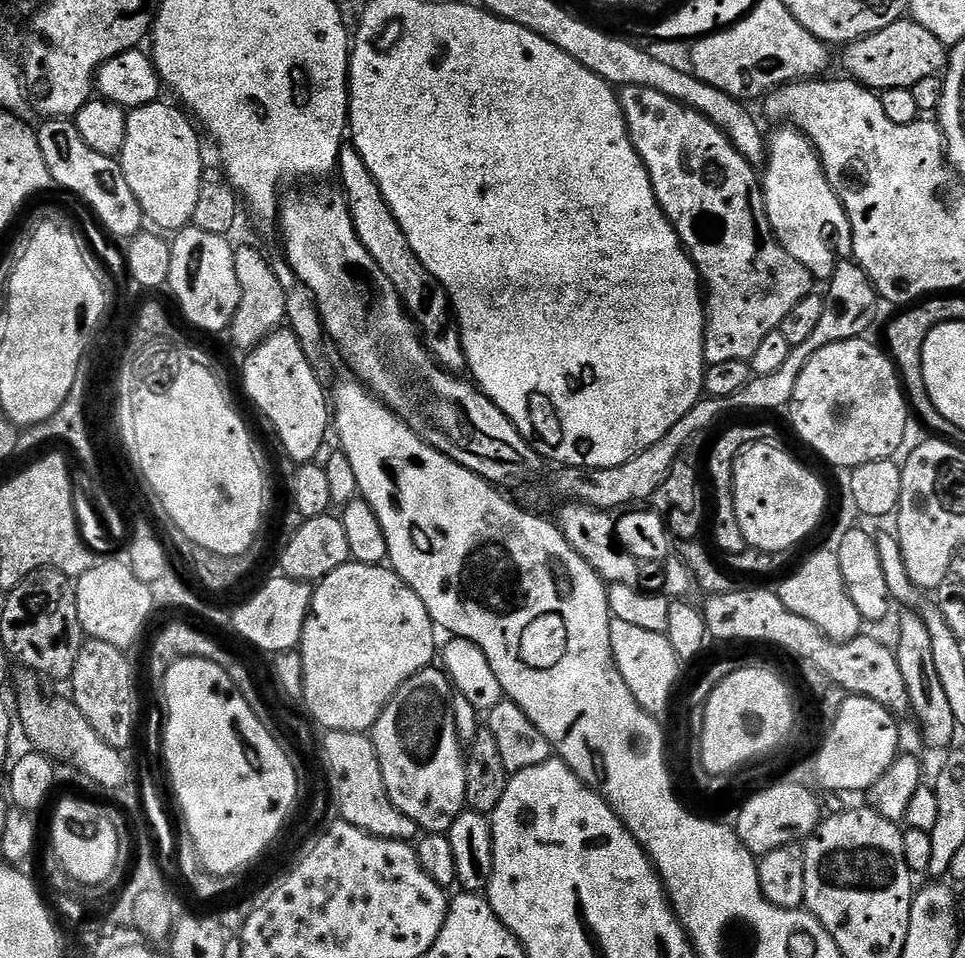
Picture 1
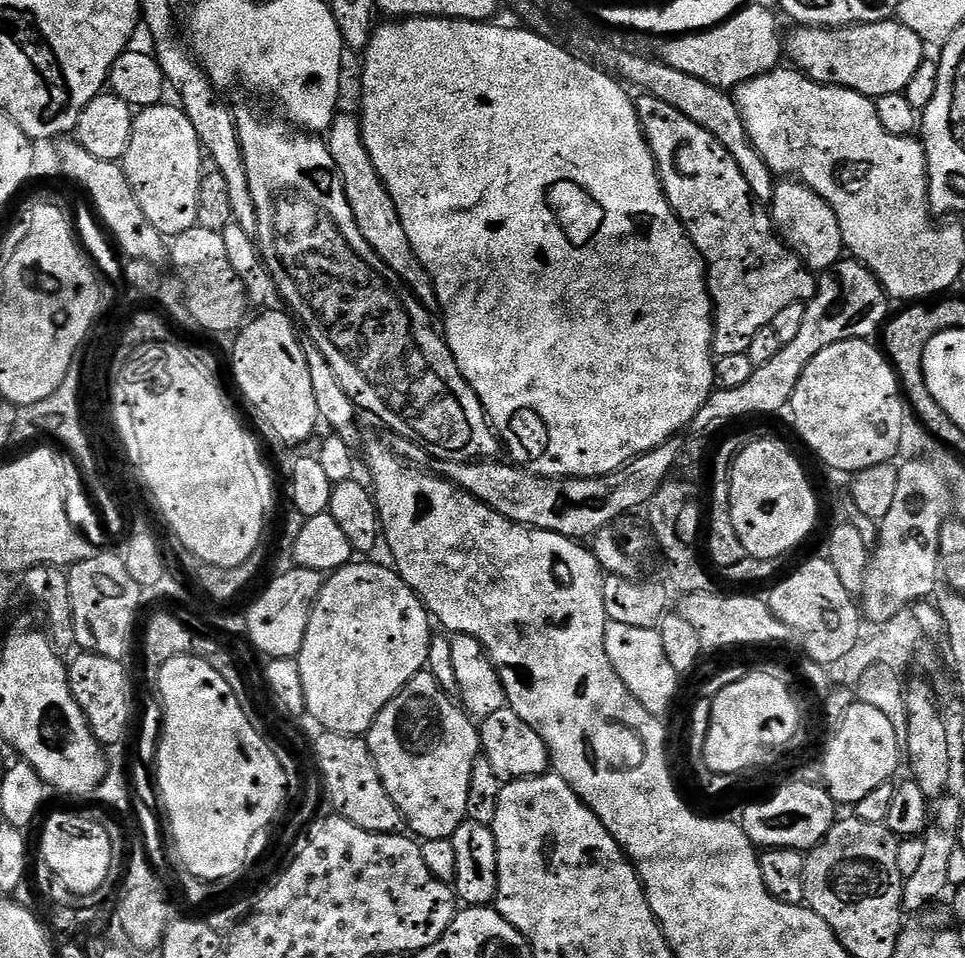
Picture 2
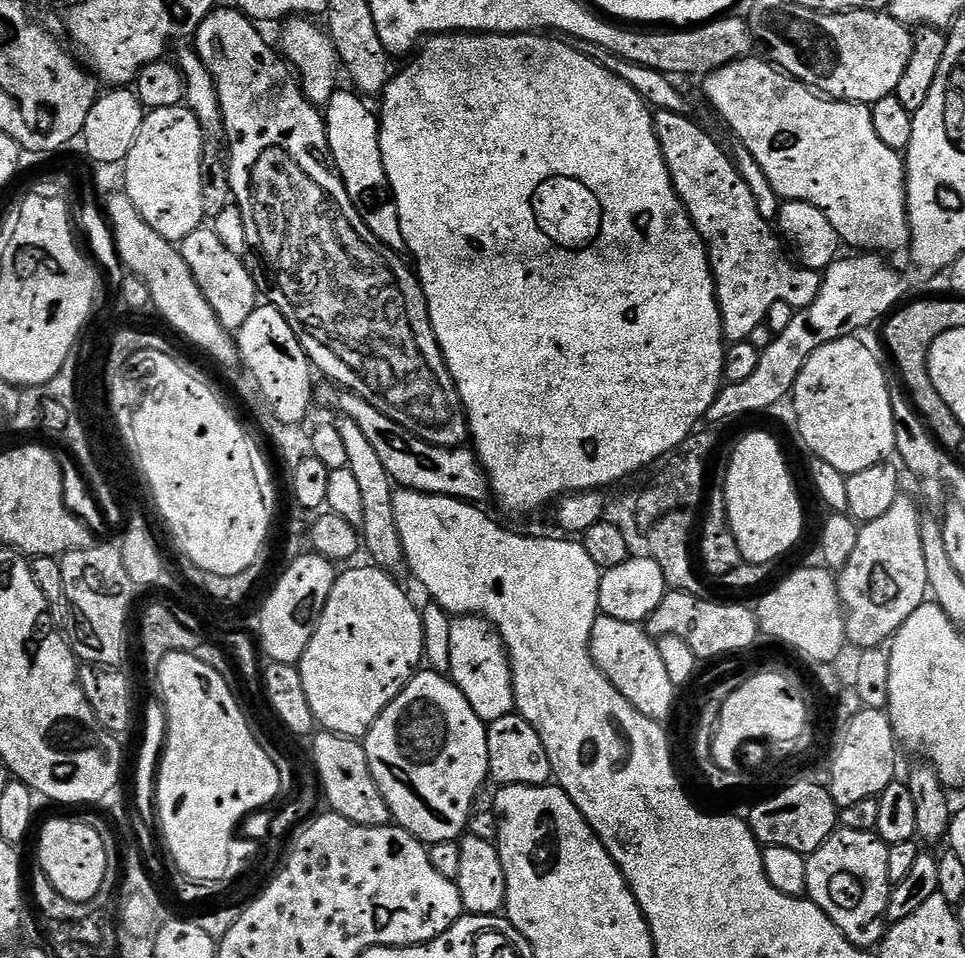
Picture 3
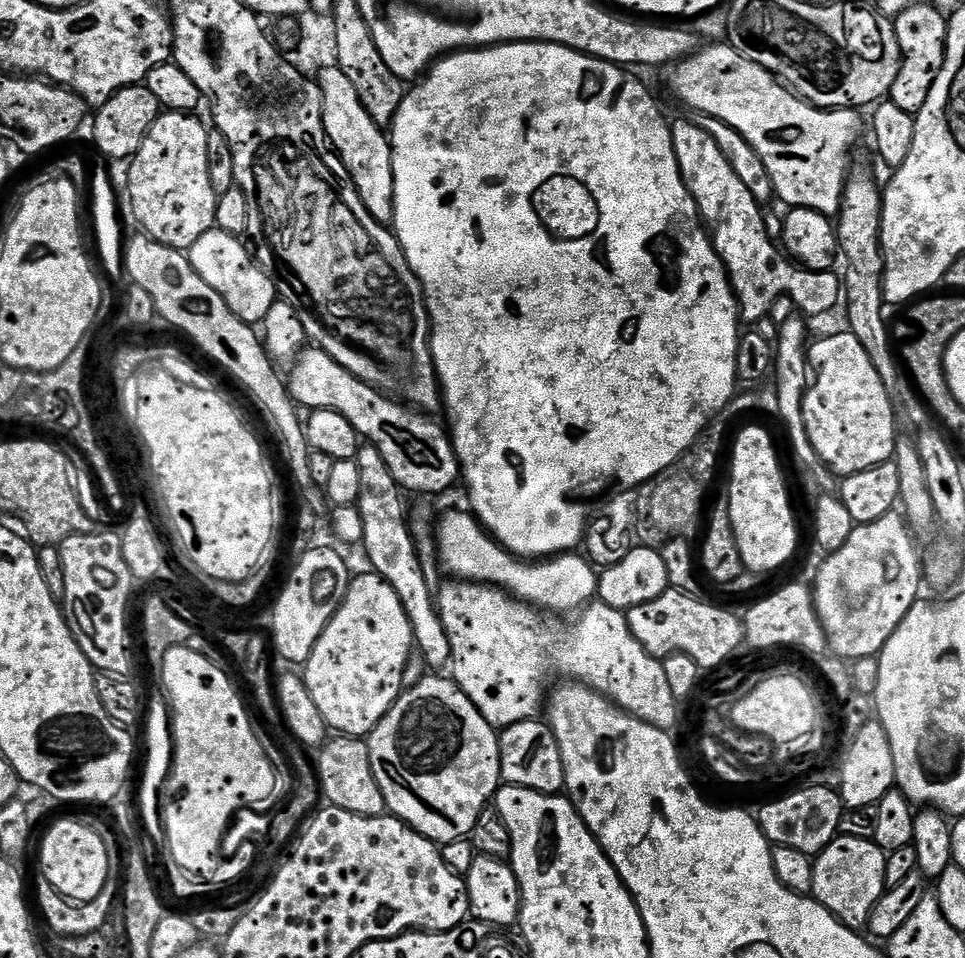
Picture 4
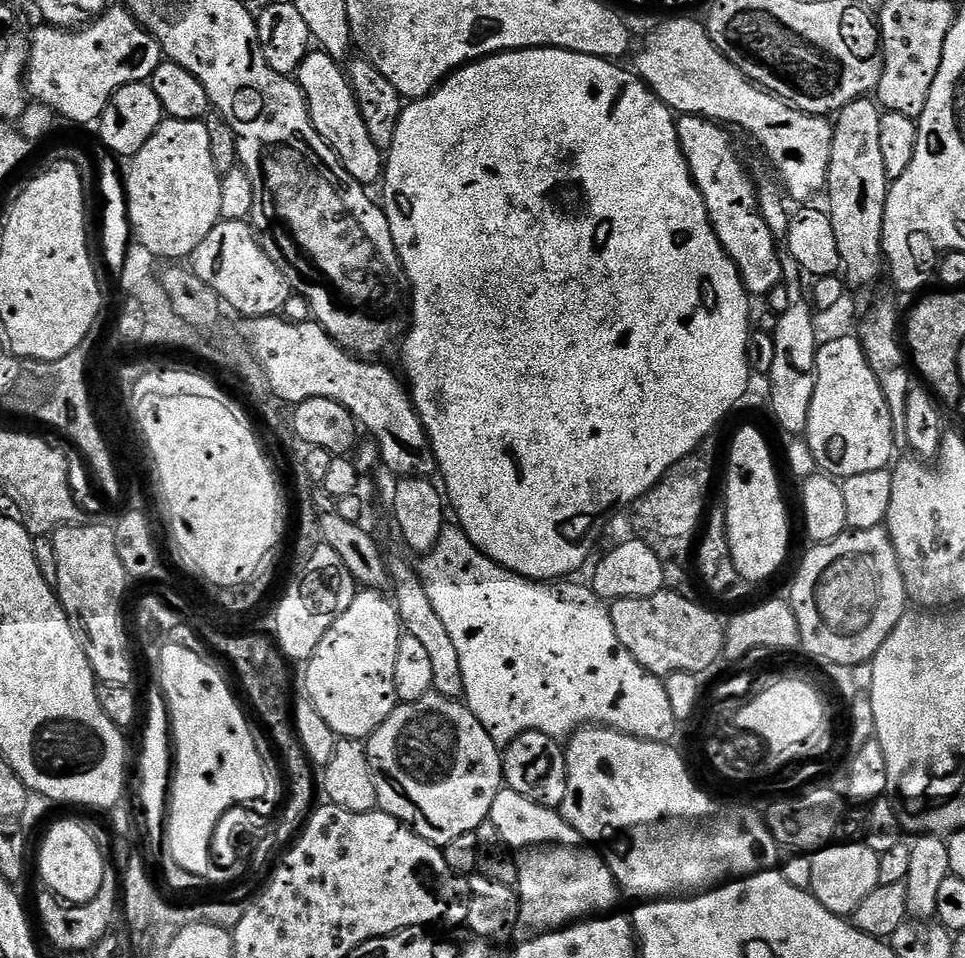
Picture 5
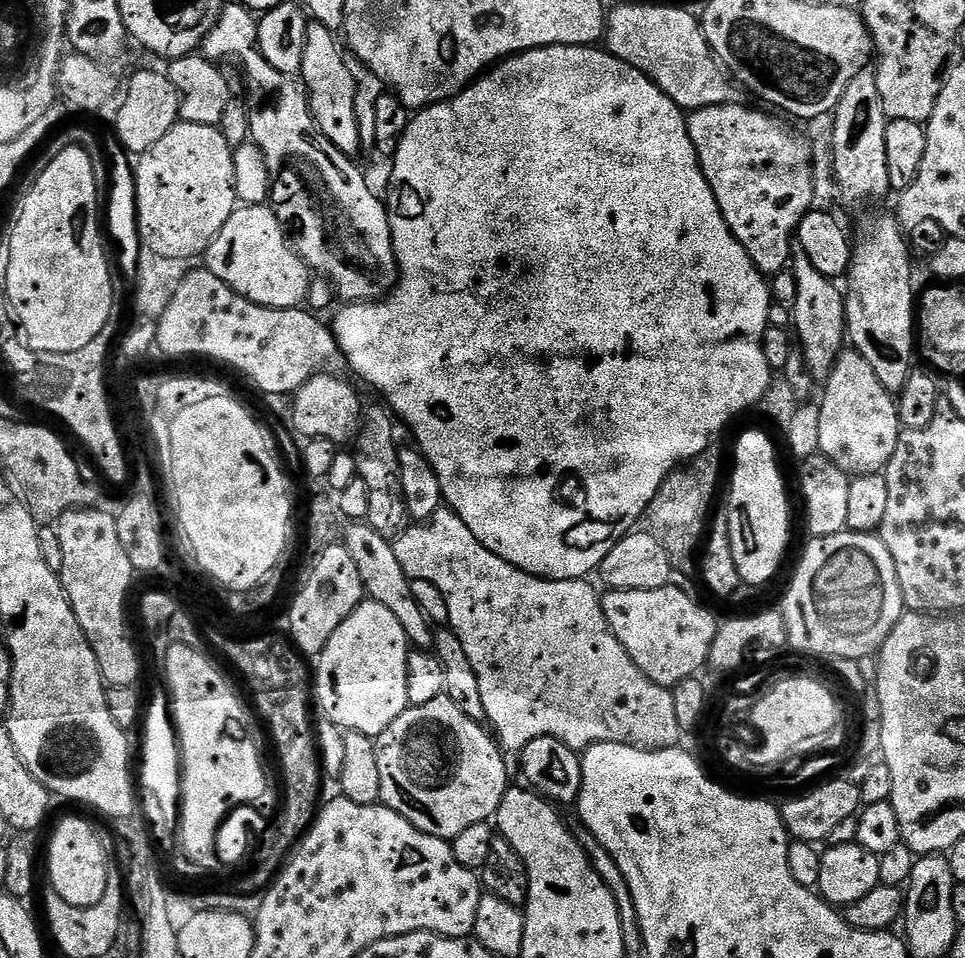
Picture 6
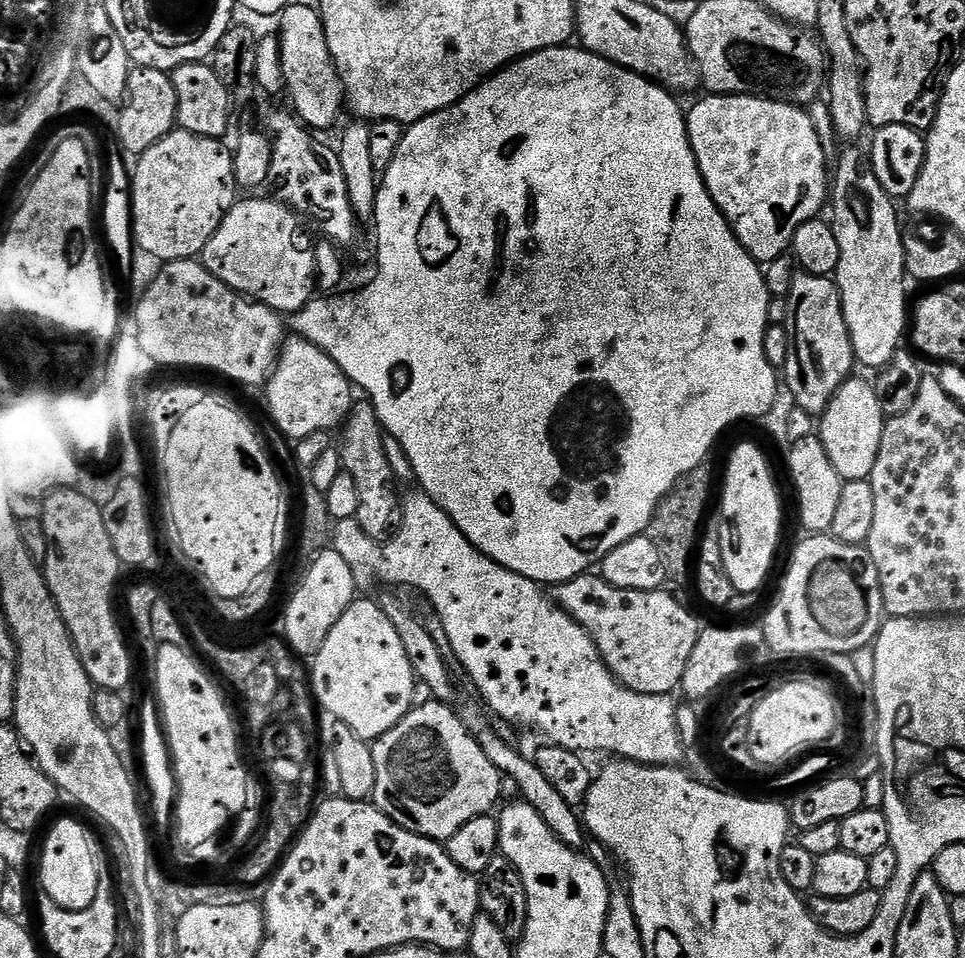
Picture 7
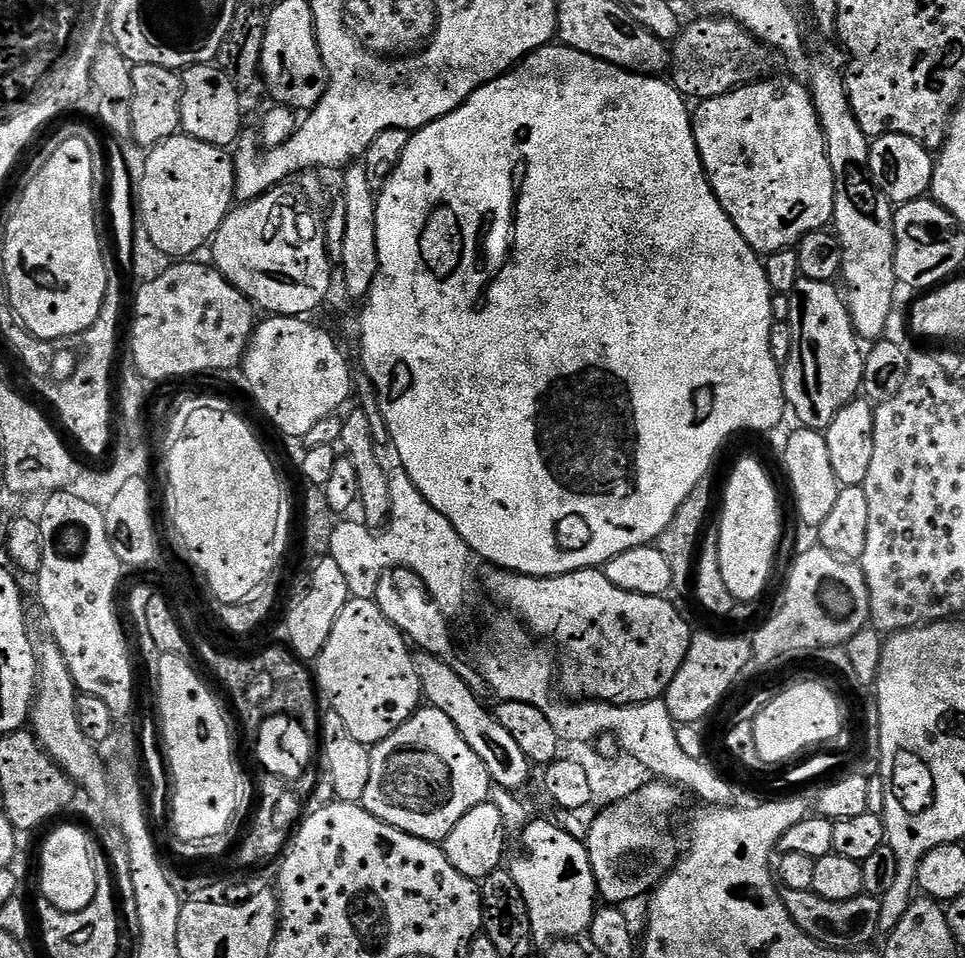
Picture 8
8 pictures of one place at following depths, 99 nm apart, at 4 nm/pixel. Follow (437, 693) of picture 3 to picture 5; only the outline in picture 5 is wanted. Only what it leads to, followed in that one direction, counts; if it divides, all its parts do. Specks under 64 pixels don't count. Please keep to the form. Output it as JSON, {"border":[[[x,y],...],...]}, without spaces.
{"border":[[[429,694],[417,701],[397,703],[390,718],[367,737],[366,747],[379,811],[390,814],[423,840],[437,846],[475,832],[479,824],[491,817],[494,798],[505,787],[501,745],[492,741],[482,722],[459,699]]]}

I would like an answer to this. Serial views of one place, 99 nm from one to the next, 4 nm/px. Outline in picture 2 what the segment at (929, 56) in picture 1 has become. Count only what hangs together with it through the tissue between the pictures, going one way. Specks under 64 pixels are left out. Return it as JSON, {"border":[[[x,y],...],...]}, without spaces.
{"border":[[[895,19],[883,20],[877,24],[850,24],[842,28],[822,28],[819,26],[796,26],[786,36],[786,52],[792,55],[791,63],[799,71],[819,84],[832,84],[835,88],[849,88],[863,96],[877,97],[895,92],[904,92],[910,78],[918,74],[926,59],[926,45],[906,25]]]}

